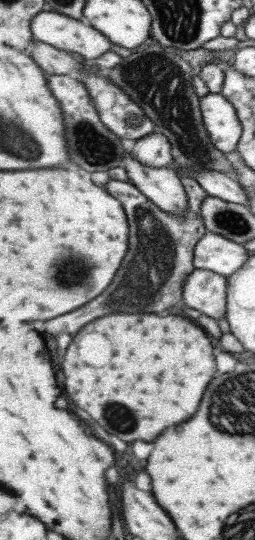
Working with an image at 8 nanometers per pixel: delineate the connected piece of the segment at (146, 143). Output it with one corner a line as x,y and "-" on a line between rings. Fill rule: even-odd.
159,133
142,136
130,145
130,154
144,166
164,168
171,164
169,142

